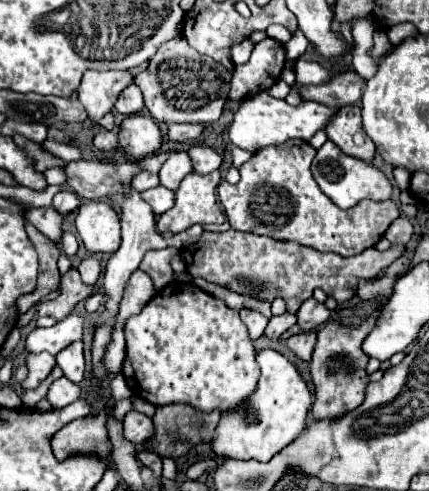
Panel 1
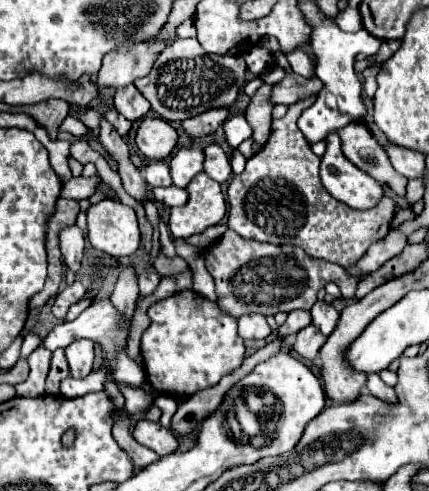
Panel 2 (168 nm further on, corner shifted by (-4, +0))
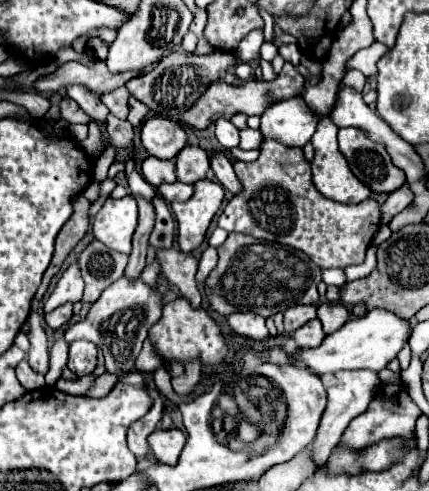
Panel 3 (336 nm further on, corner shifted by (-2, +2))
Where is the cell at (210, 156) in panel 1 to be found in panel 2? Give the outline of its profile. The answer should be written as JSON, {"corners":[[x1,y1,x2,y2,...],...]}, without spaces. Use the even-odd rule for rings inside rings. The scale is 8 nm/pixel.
{"corners":[[212,143,208,147,204,147,204,171,218,183,228,181,228,177,232,175,232,167,230,161,226,157,226,153,222,151,220,145]]}

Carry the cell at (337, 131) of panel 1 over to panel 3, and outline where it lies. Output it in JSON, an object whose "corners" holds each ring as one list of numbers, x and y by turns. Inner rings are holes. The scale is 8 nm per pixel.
{"corners":[[354,127,340,129,338,145,352,173,362,183,366,183,372,193,392,193,406,183,404,171,392,163,388,151,382,145,370,141,364,131]]}

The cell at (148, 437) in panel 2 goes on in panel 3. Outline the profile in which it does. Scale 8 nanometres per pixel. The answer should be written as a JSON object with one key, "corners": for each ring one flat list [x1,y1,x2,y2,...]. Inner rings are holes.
{"corners":[[156,429,152,433,152,437,148,437,148,443,150,443,150,449,152,449,154,457,160,463,164,463,164,465,176,465,180,453,184,449,186,435,180,429,168,429,168,431]]}

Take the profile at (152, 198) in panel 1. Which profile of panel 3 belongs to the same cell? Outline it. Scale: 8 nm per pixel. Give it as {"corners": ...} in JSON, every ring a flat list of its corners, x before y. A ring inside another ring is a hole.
{"corners":[[176,181,176,183,164,183,158,187,162,199,166,203,174,203,174,201,188,201,194,193,194,185,188,185,188,183,182,183,182,181]]}

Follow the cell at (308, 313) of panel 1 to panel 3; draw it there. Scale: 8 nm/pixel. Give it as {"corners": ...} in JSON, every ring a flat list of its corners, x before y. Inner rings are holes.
{"corners":[[322,303,318,307,318,319,322,321,326,333,334,333,350,319,350,311,342,303]]}

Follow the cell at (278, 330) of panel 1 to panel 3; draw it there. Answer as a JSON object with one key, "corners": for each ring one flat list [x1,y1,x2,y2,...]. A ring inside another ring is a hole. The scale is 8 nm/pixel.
{"corners":[[294,305,284,313,284,327,286,333,294,333,304,323,316,319,316,305]]}

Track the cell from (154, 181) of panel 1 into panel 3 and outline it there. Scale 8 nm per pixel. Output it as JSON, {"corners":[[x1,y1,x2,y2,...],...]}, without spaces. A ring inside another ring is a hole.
{"corners":[[148,157,142,163,142,175,152,187,158,187,162,183,174,183,176,181,176,165,174,165,174,161]]}

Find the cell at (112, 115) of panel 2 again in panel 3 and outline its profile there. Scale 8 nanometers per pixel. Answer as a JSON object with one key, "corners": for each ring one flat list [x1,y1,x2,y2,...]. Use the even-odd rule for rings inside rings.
{"corners":[[118,87,112,93,104,93,100,99,110,109,112,115,116,115,120,119,126,119,126,115,128,115,128,97,130,97,128,89,126,87]]}

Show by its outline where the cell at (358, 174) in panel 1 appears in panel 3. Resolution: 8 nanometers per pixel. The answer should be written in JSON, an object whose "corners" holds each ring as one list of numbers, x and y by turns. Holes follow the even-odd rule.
{"corners":[[322,117,314,137,310,139,310,143,314,145,314,159,310,161,312,183,324,197,328,197,332,201,338,201,338,203,360,203,360,201,368,199,372,193,362,181,356,181,354,173,350,171,344,155,338,149,336,133,338,133,338,127,332,123,332,119,330,117]]}

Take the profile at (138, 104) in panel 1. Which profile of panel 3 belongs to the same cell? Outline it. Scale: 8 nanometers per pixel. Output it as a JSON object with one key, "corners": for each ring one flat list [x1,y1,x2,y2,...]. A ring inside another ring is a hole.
{"corners":[[130,97,130,113,128,113,128,121,134,125,134,127,138,127,144,119,146,119,146,115,148,115,148,107,144,105,144,103,140,103,138,99,134,99,134,97]]}

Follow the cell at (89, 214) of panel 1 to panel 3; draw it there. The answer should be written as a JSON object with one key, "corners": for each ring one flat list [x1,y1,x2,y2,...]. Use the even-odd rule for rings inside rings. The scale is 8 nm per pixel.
{"corners":[[132,195,108,199,94,219,94,237,114,251,130,253,136,223,138,205]]}

